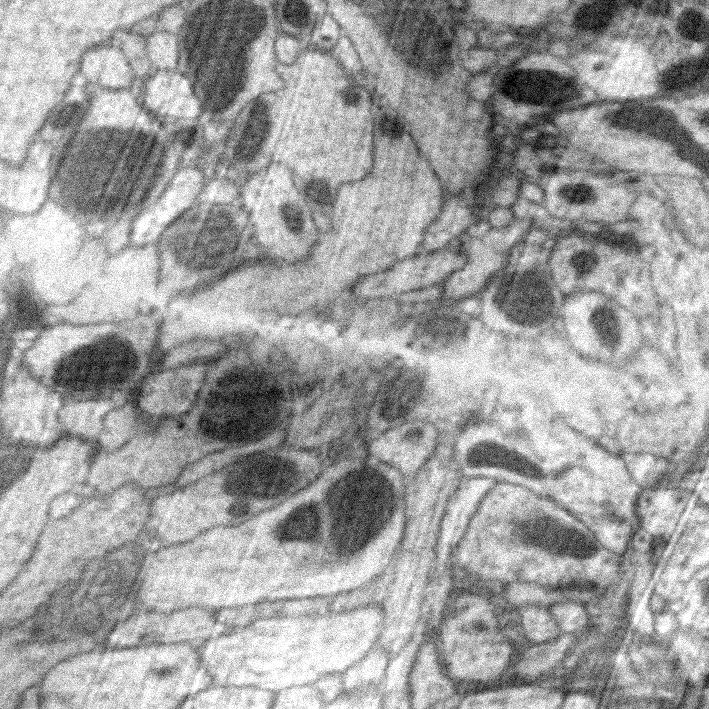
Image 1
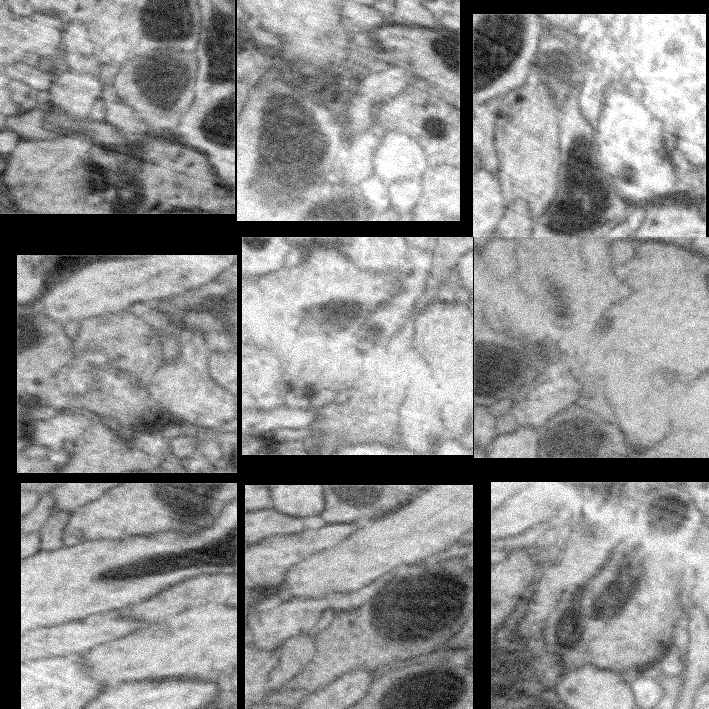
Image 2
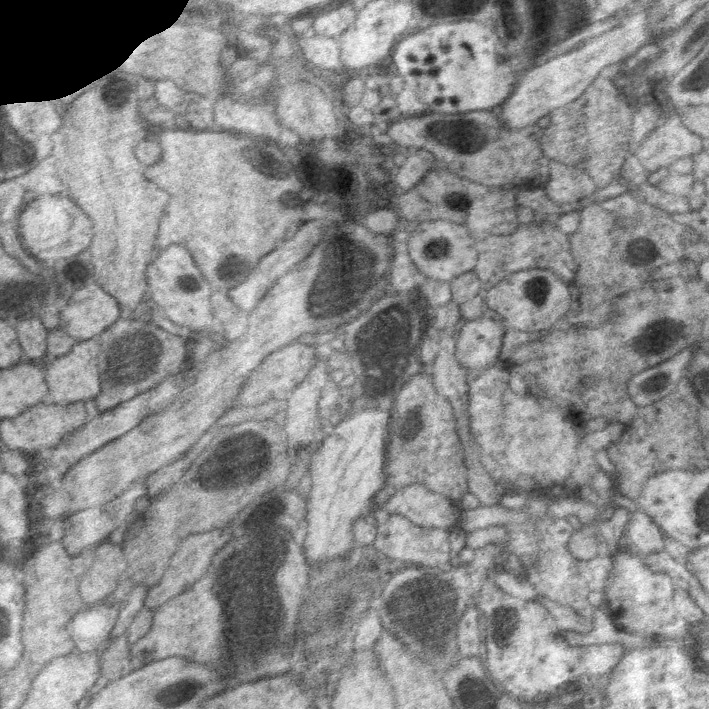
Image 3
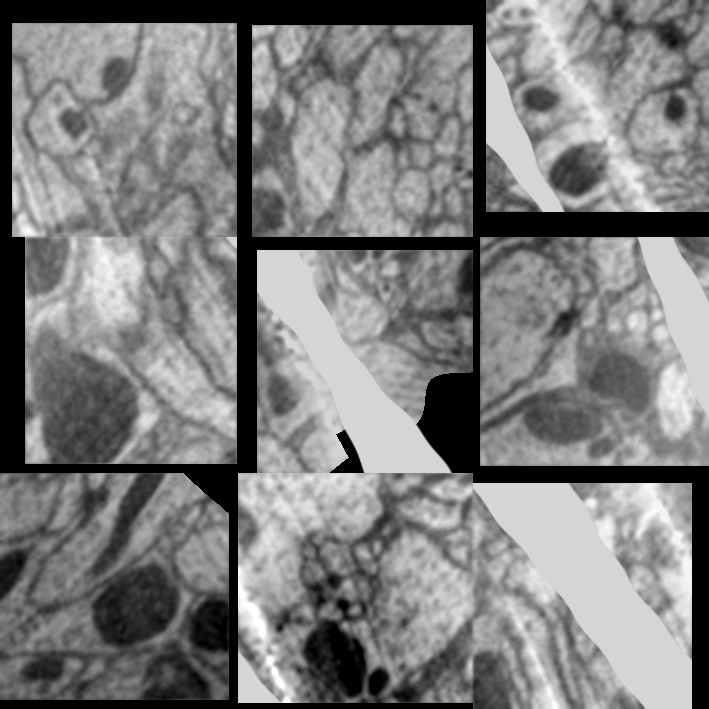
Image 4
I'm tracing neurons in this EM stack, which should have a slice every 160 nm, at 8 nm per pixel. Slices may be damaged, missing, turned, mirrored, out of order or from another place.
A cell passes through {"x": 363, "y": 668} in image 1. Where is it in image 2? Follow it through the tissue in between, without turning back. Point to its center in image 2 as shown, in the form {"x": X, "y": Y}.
{"x": 516, "y": 228}

